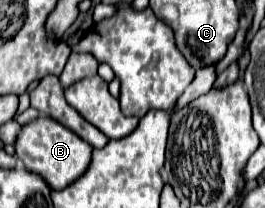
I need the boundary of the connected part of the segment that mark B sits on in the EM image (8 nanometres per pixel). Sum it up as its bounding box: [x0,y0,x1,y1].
[16,117,92,189]

